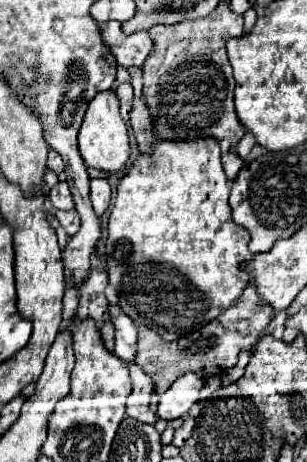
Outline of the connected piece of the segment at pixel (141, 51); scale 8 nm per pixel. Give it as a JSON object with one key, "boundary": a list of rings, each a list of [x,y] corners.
{"boundary":[[[106,21],[98,25],[104,37],[104,43],[114,53],[118,65],[124,67],[142,67],[144,59],[154,49],[154,41],[148,31],[138,31],[134,35],[122,35],[122,25],[118,21]]]}

